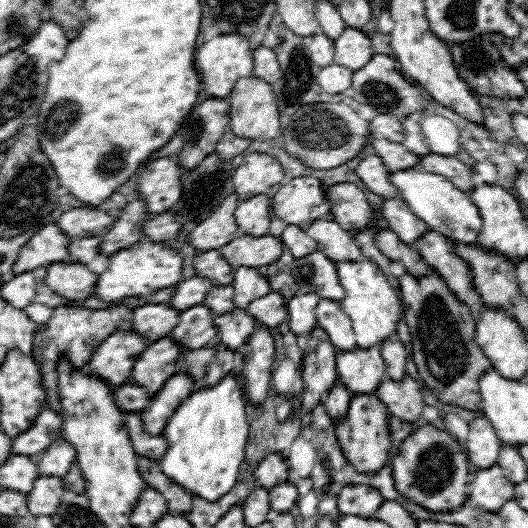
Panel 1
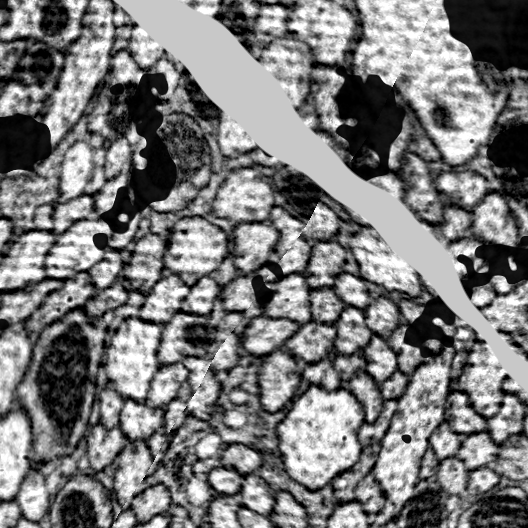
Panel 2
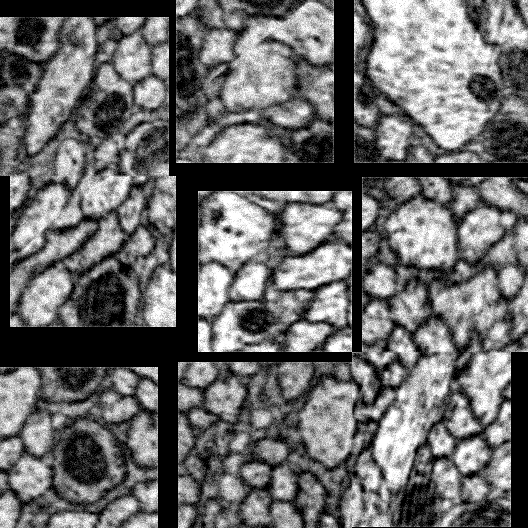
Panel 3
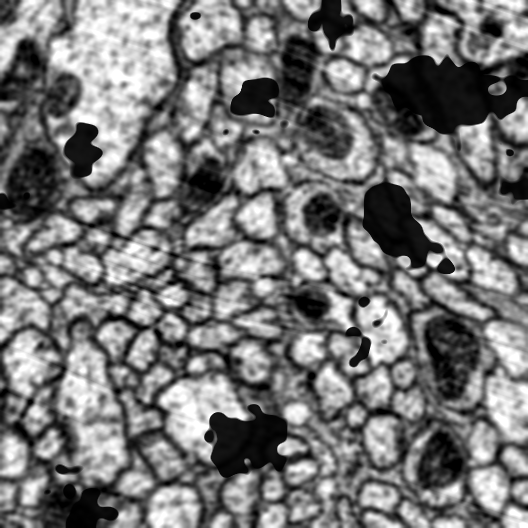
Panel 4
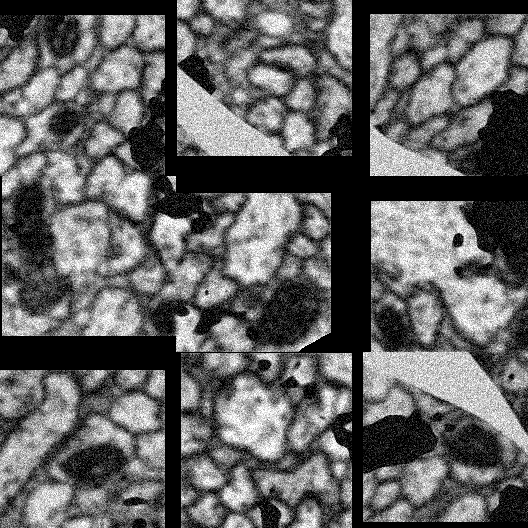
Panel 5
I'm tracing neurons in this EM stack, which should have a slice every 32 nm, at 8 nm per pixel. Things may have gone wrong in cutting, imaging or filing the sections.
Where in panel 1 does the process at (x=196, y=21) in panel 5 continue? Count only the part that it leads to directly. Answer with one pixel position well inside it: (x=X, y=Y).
(x=337, y=402)

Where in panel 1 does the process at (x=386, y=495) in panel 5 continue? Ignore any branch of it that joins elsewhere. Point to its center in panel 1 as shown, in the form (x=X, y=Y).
(x=524, y=495)

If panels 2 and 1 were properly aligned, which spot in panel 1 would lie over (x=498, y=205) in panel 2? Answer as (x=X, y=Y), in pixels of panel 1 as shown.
(x=43, y=233)

